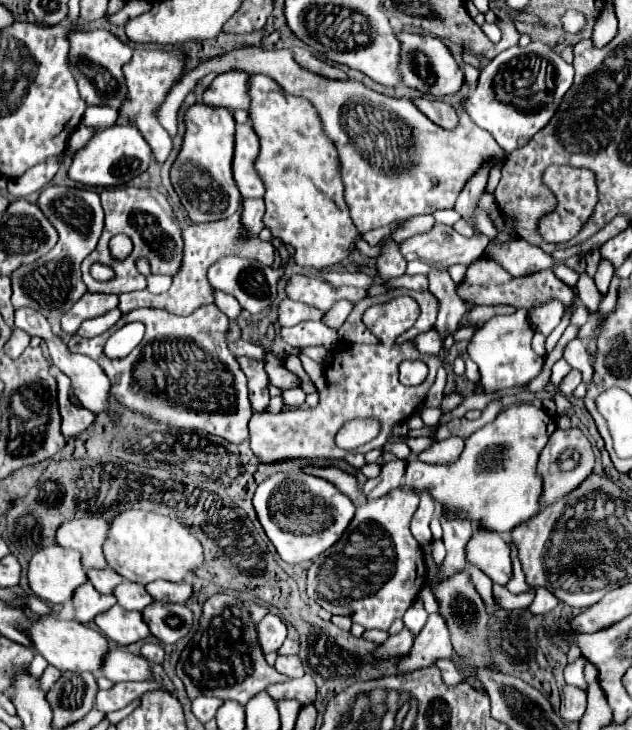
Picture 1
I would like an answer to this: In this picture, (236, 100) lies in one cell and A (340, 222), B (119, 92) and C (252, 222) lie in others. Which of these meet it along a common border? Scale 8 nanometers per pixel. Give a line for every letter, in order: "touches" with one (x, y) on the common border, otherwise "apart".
A: touches (248, 95)
B: apart
C: apart

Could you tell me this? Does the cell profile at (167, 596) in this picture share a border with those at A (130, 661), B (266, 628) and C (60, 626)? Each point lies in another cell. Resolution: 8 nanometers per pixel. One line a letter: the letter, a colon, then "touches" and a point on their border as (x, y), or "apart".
A: apart
B: apart
C: apart

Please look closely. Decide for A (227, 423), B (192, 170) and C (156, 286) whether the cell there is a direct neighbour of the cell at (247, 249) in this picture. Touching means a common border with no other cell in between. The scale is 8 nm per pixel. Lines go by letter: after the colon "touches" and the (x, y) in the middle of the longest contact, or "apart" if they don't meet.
A: touches (168, 310)
B: touches (217, 220)
C: touches (160, 292)

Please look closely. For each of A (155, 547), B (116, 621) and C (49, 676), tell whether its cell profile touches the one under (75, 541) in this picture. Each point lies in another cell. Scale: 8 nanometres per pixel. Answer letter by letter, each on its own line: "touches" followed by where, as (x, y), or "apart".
A: touches (103, 545)
B: apart
C: apart

